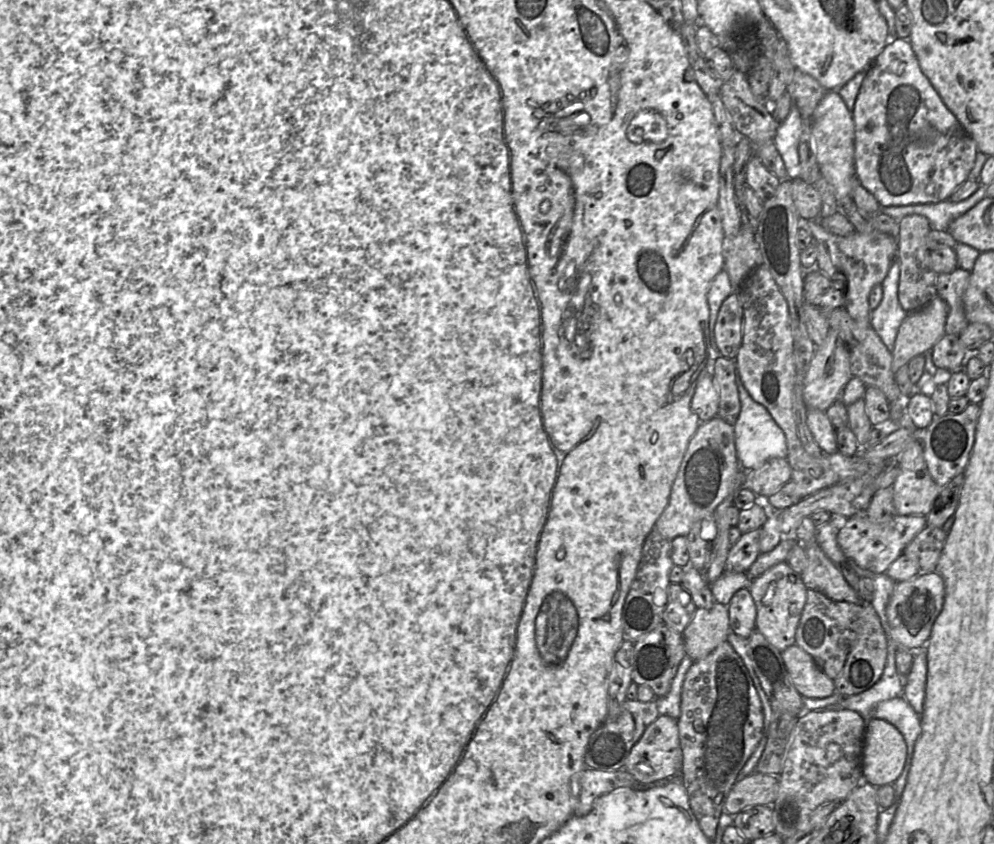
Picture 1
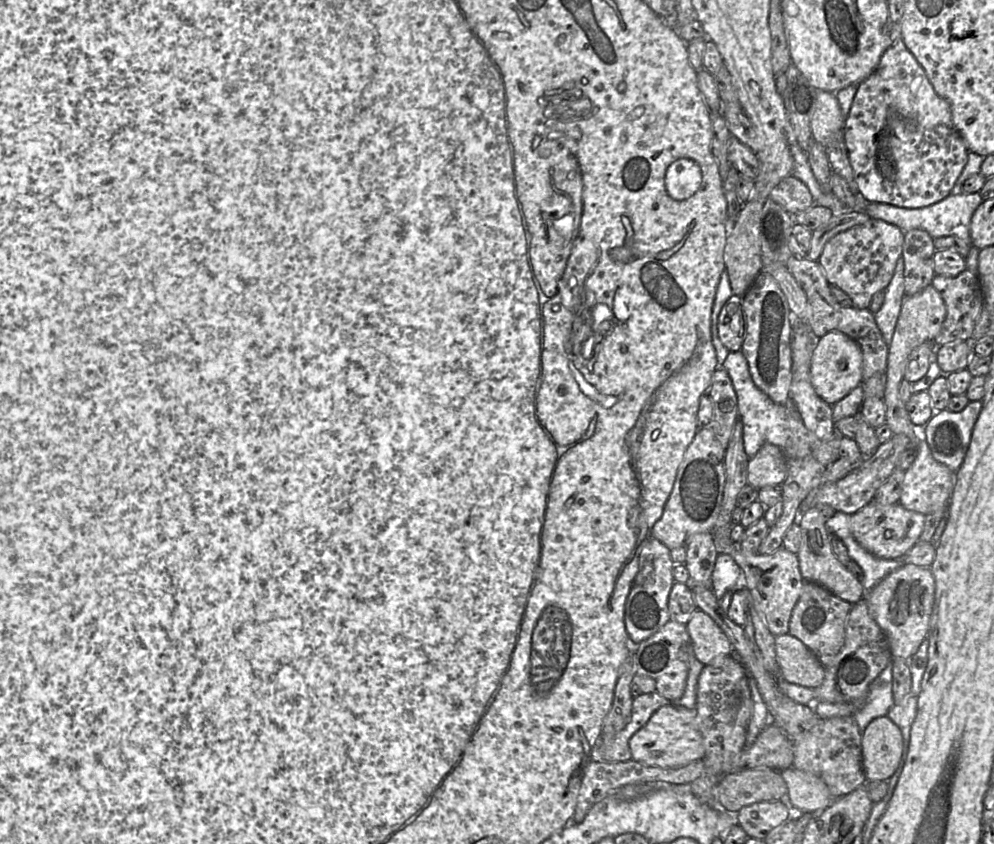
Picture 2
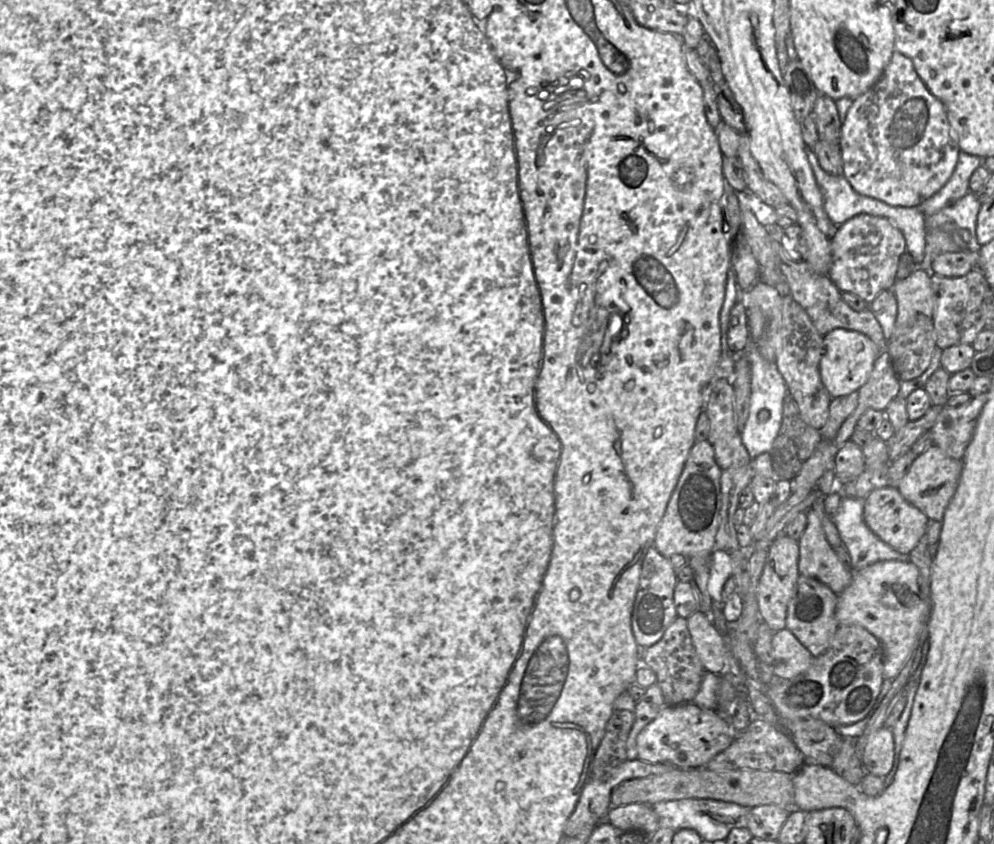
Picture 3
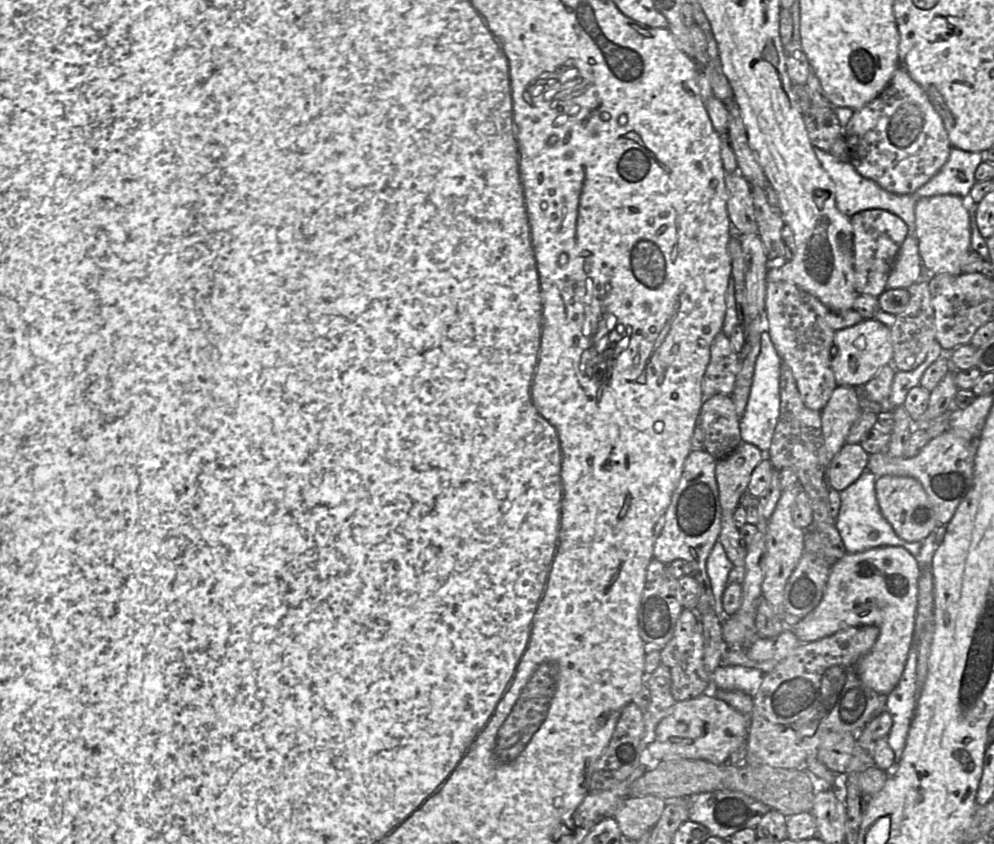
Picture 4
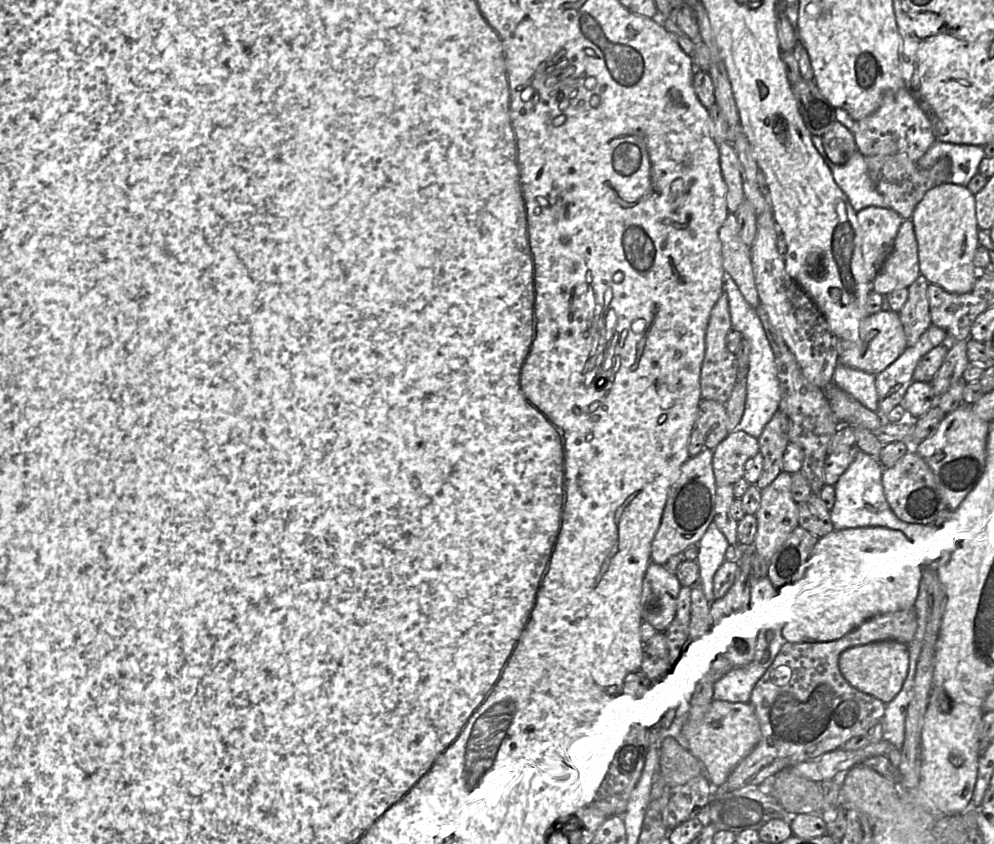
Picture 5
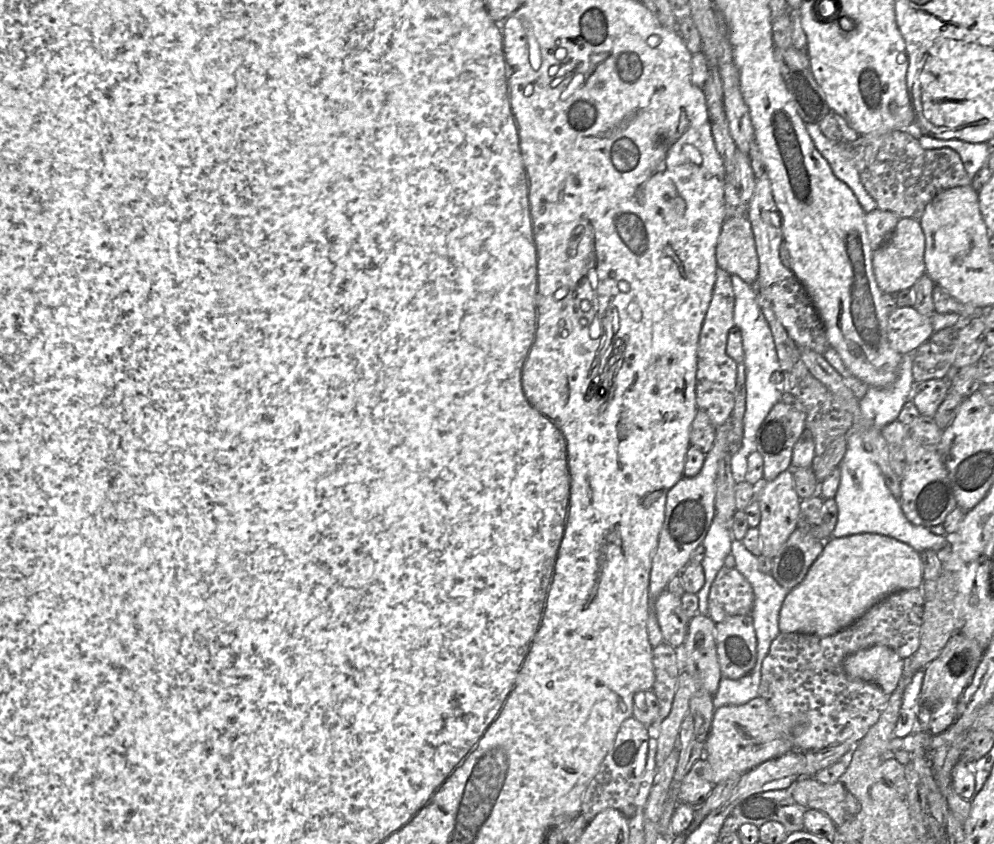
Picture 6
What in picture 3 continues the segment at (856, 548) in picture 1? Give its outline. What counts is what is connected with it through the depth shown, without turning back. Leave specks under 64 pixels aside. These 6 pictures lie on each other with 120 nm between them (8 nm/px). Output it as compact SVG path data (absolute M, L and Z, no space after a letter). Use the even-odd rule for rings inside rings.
M884 484L875 488L864 501L864 521L882 541L902 554L910 554L927 533L929 518L900 494L898 488Z

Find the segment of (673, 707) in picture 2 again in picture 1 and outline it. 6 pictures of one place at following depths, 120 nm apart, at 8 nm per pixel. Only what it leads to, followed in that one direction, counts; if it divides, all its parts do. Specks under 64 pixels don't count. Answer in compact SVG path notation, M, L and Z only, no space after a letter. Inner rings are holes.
M659 715L643 732L640 739L631 748L625 764L626 770L637 782L649 784L679 777L683 764L683 754L680 745L677 720Z

